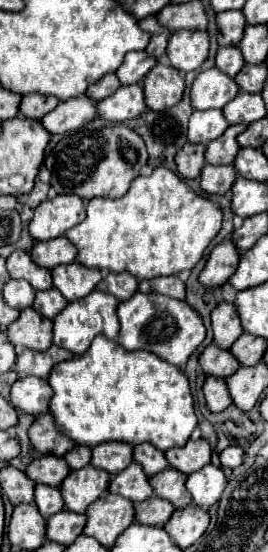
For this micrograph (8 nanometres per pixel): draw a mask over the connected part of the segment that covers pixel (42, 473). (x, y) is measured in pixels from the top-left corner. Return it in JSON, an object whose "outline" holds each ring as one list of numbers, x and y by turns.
{"outline":[[56,455,38,457,26,467,26,475,34,483,46,483,52,487,58,487,64,481,66,473,70,473,66,461,62,457,56,457]]}

